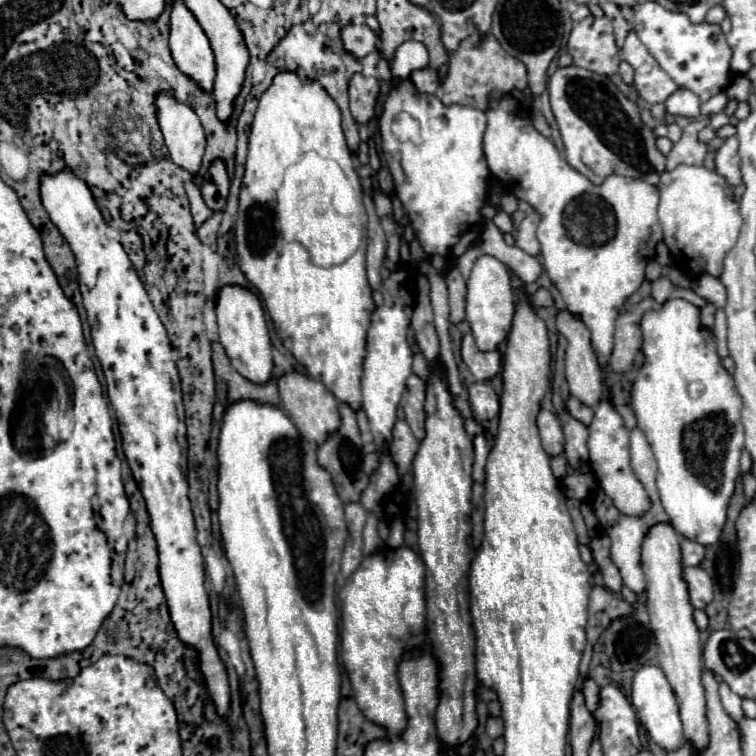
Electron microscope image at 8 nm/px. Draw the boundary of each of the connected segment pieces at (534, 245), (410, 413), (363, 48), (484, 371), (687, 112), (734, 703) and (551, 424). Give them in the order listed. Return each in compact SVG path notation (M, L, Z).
M530 212L522 224L518 226L516 234L514 234L514 244L518 248L522 248L524 252L528 252L530 256L538 256L540 254L540 244L536 240L536 226L540 222L540 216L538 212Z
M412 374L406 382L406 390L402 394L402 406L406 414L406 422L412 428L418 440L424 438L424 380Z
M346 24L342 28L342 42L356 58L364 58L378 48L378 36L366 24Z
M466 334L462 338L462 358L469 371L472 372L472 376L478 378L478 382L492 380L502 368L500 352L498 350L492 350L492 352L478 350L472 334Z
M678 88L668 100L666 100L666 110L676 116L688 116L696 118L700 116L700 100L696 94L692 94L688 88Z
M722 682L722 684L720 684L720 698L722 698L724 710L726 710L726 712L736 720L736 722L740 722L740 718L744 716L740 696L738 696L738 694L734 694L726 682Z
M540 410L538 414L538 430L540 430L540 440L544 450L550 456L562 454L564 452L564 434L562 434L562 426L558 422L558 418L548 412L548 410Z

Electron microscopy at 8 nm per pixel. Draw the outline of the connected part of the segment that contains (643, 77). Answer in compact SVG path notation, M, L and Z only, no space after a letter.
M634 30L628 32L620 56L634 68L634 86L644 102L648 104L664 102L678 88L676 82L672 82L672 78L668 78L668 74L660 70L658 62L638 40Z

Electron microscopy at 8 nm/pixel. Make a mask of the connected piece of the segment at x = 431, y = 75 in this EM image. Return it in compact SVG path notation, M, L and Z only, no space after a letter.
M430 66L422 68L422 70L414 70L410 80L416 84L416 88L420 92L436 92L436 88L440 86L440 80L438 80L438 72Z

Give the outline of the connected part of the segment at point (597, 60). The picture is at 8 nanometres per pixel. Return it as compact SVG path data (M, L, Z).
M586 16L580 20L570 34L568 54L574 66L592 70L596 74L612 76L618 72L618 46L614 42L614 30L608 16L596 18Z

